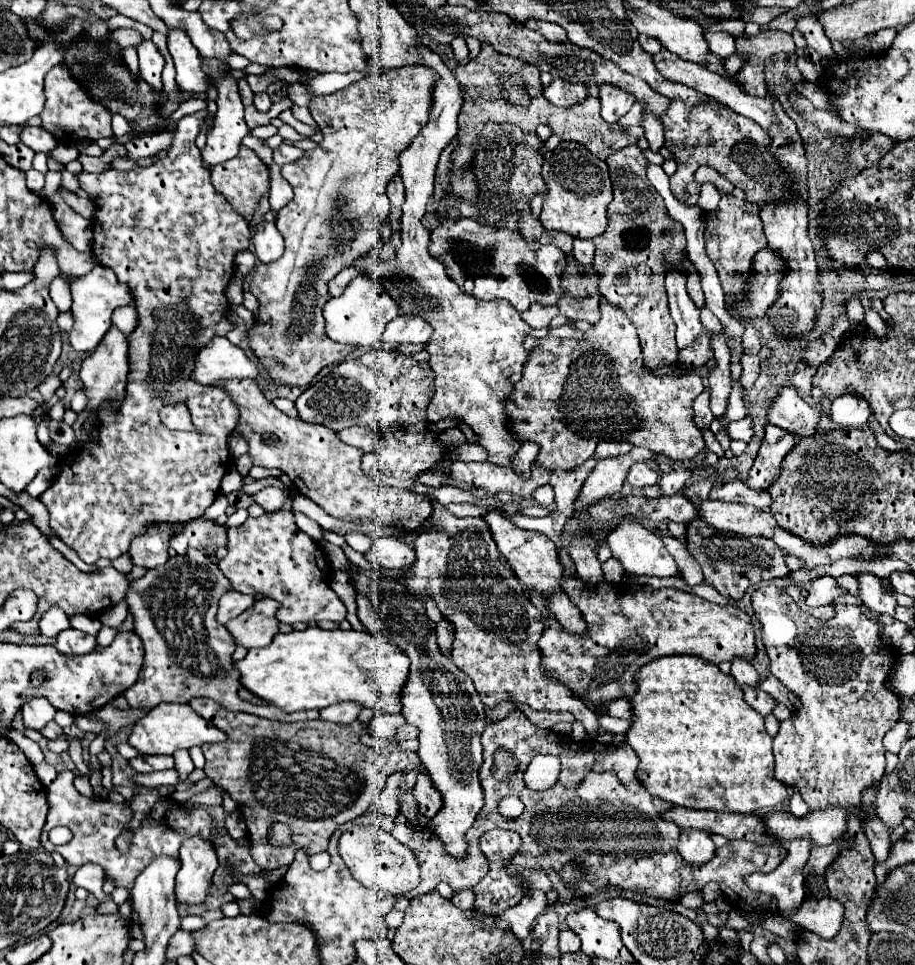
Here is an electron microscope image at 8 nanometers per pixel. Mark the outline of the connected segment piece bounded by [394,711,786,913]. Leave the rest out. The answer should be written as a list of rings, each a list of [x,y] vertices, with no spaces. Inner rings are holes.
[[[512,711],[502,721],[486,725],[482,733],[482,745],[484,745],[484,763],[480,767],[480,781],[486,793],[486,803],[478,813],[476,823],[468,831],[470,849],[466,857],[462,857],[462,861],[458,861],[458,857],[450,857],[446,849],[442,849],[442,839],[430,839],[428,827],[422,829],[422,827],[394,823],[394,837],[400,839],[404,845],[412,847],[422,865],[422,883],[412,891],[412,897],[434,891],[436,885],[442,881],[448,883],[454,891],[472,889],[488,873],[488,861],[484,859],[478,847],[478,839],[484,831],[492,827],[502,827],[516,831],[522,837],[520,853],[508,865],[508,871],[514,875],[530,867],[544,871],[552,867],[560,871],[566,863],[580,861],[586,867],[588,881],[594,883],[598,889],[612,885],[660,899],[680,899],[684,893],[700,891],[708,881],[716,881],[722,887],[726,887],[732,895],[738,895],[736,909],[746,909],[748,913],[754,909],[756,909],[754,913],[776,911],[776,901],[766,895],[758,893],[754,895],[744,885],[742,877],[754,871],[760,873],[774,871],[786,859],[784,845],[774,843],[770,845],[768,853],[764,845],[745,840],[732,840],[720,847],[714,859],[708,861],[706,865],[700,867],[686,863],[678,865],[676,839],[680,831],[674,823],[666,823],[660,819],[660,815],[668,811],[672,805],[660,801],[658,797],[652,797],[646,791],[646,787],[638,781],[636,777],[638,755],[634,753],[634,749],[630,749],[630,745],[622,743],[614,745],[612,749],[612,745],[602,745],[598,741],[572,741],[550,729],[534,727],[522,711]],[[498,747],[506,747],[520,761],[520,771],[508,783],[498,783],[490,775],[494,751]],[[538,753],[560,757],[562,771],[552,789],[546,791],[530,789],[528,793],[522,775],[532,757]],[[504,795],[520,795],[520,801],[524,803],[524,815],[520,819],[504,819],[502,815],[498,815],[496,805]]]

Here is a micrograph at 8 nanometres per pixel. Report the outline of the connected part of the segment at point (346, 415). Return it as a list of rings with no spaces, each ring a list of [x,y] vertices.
[[[372,349],[360,359],[348,359],[336,365],[326,377],[310,385],[298,399],[298,417],[308,423],[326,425],[342,431],[352,425],[370,425],[380,433],[376,447],[378,467],[384,475],[396,479],[416,479],[446,457],[446,449],[426,427],[426,405],[434,395],[434,373],[428,361],[416,361],[398,351]]]

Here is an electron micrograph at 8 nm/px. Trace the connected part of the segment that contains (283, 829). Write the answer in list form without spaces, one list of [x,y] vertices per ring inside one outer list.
[[[274,825],[274,829],[270,829],[270,845],[278,845],[278,847],[289,846],[292,843],[292,832],[287,825]]]

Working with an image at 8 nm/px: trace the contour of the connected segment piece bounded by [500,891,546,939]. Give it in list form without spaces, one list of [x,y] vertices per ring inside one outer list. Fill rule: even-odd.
[[[528,891],[526,897],[518,905],[510,907],[500,917],[510,923],[512,931],[518,939],[526,939],[532,933],[532,929],[536,925],[536,919],[544,909],[546,909],[544,891]]]

